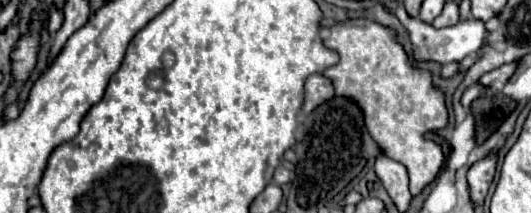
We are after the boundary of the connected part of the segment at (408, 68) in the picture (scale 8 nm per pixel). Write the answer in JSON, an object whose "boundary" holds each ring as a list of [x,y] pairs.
{"boundary":[[[367,18],[331,26],[323,44],[339,54],[339,62],[323,70],[323,76],[333,82],[337,96],[345,96],[361,106],[371,138],[385,156],[407,168],[410,193],[413,197],[418,195],[437,178],[445,161],[442,149],[431,149],[429,140],[423,136],[429,130],[447,126],[445,98],[431,86],[431,74],[413,68],[395,34]]]}

